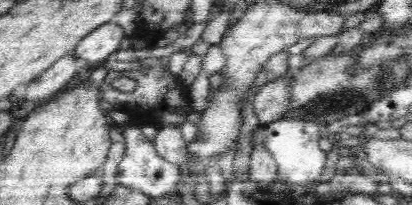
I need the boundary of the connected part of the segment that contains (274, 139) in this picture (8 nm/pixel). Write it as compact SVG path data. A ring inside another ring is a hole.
M282 118L265 127L261 139L277 163L275 182L285 182L289 186L305 186L323 174L327 154L319 148L320 127L317 123L295 118Z

